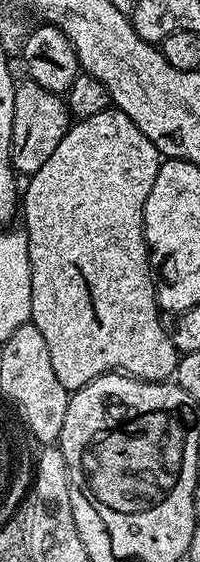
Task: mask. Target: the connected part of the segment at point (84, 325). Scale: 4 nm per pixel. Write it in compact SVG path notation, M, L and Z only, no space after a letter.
M109 107L97 115L76 120L67 134L57 143L57 151L49 155L47 162L33 174L26 178L27 189L21 193L21 221L22 228L27 235L29 259L31 260L31 320L30 324L41 331L45 343L49 347L49 360L53 363L53 372L56 373L61 387L74 391L85 387L93 379L103 377L107 373L121 372L140 381L167 381L179 366L180 353L175 350L171 342L168 326L159 322L161 310L155 298L155 279L151 267L151 259L147 248L147 240L143 234L143 208L145 199L149 199L149 191L153 191L153 179L157 179L157 171L161 164L161 155L145 135L120 109Z

